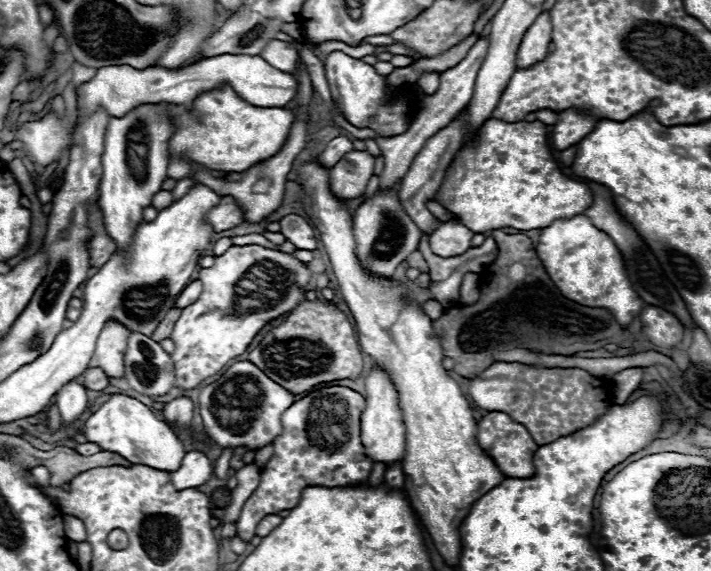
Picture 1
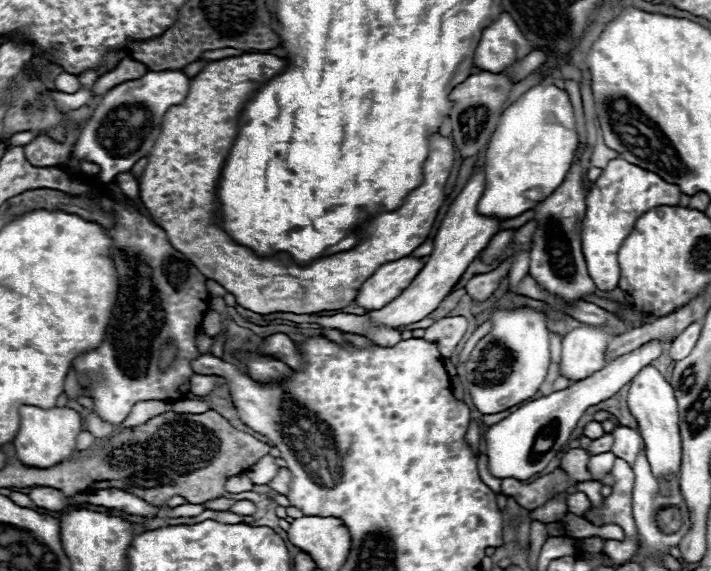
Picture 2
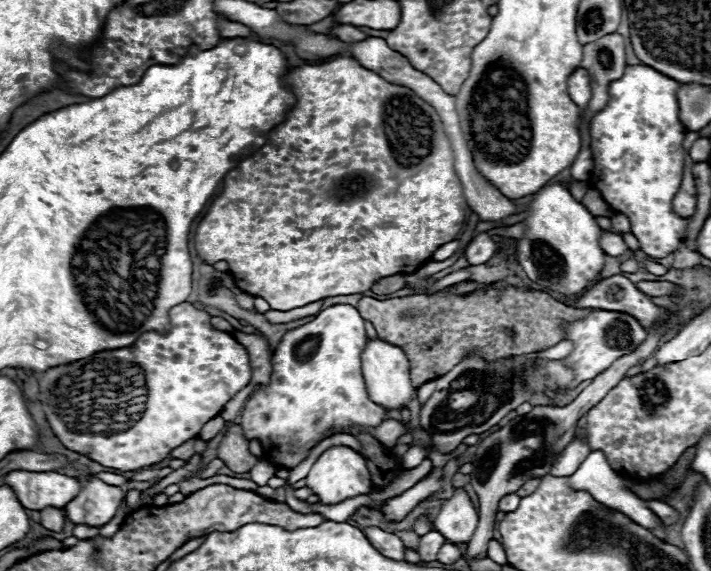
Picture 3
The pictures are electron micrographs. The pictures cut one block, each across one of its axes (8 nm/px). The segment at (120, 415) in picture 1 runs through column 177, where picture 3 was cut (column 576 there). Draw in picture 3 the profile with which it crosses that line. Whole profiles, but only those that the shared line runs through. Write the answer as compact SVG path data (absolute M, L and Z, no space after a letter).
M584 436L574 438L558 456L558 460L554 462L550 474L552 476L570 476L574 474L574 470L578 470L578 466L584 462L584 458L590 454L590 446L588 440Z

